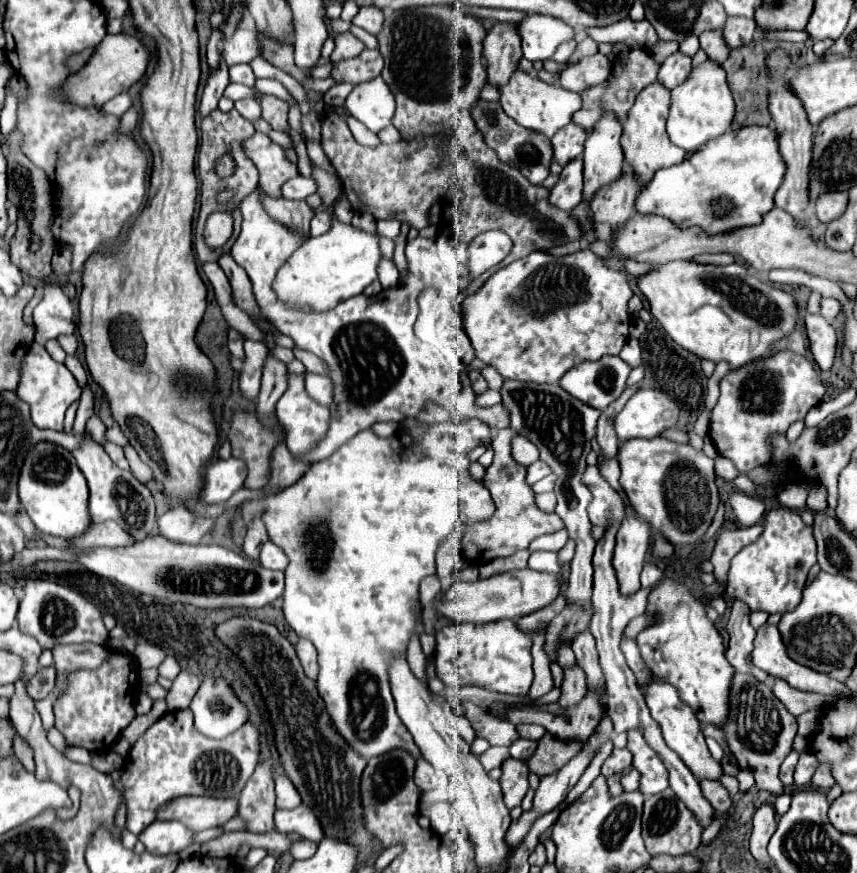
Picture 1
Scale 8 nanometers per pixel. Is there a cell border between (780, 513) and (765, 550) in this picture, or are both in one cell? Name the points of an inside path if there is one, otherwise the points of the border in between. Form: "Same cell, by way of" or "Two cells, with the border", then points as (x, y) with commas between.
Same cell, by way of (767, 536), (774, 547)

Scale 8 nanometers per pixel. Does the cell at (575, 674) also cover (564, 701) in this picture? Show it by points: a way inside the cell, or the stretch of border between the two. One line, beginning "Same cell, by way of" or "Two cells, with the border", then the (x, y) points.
Same cell, by way of (569, 687)

